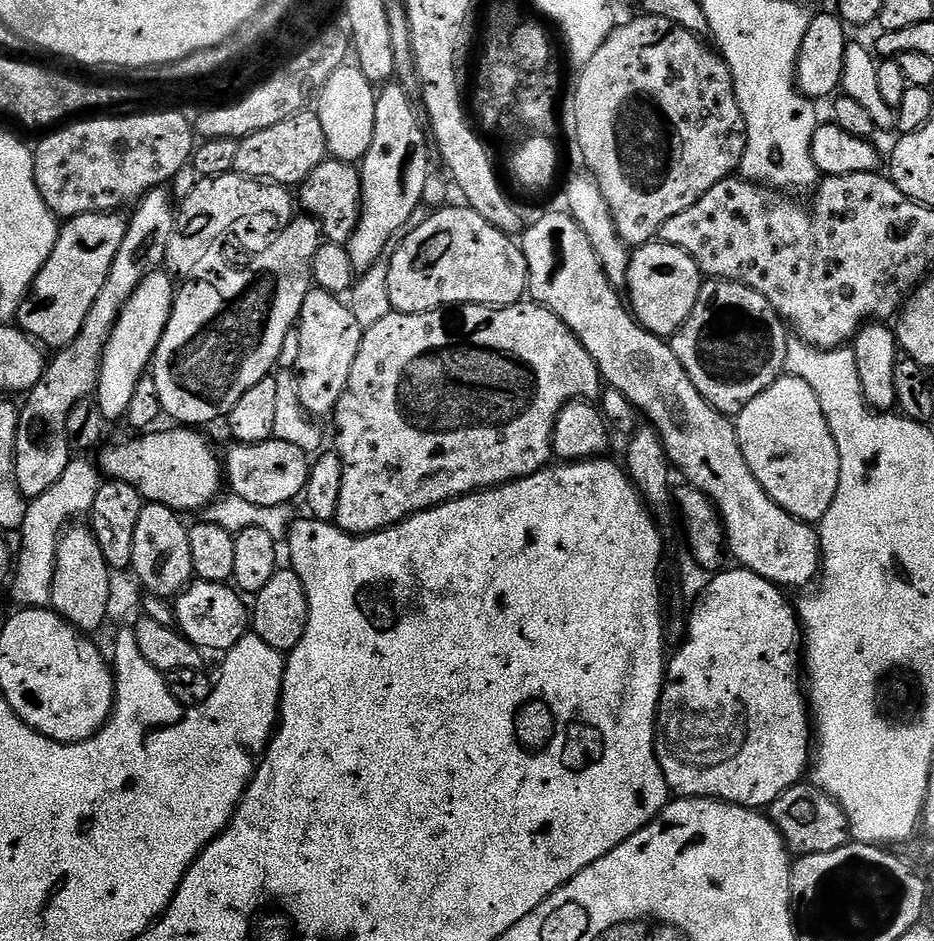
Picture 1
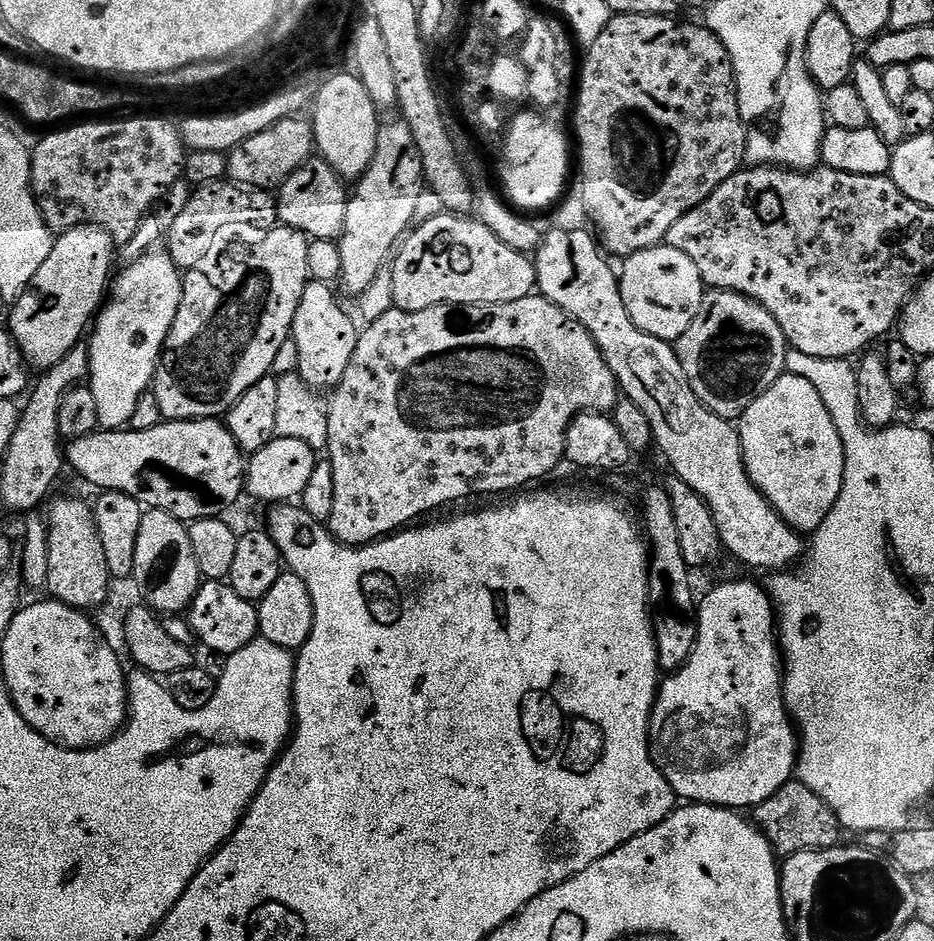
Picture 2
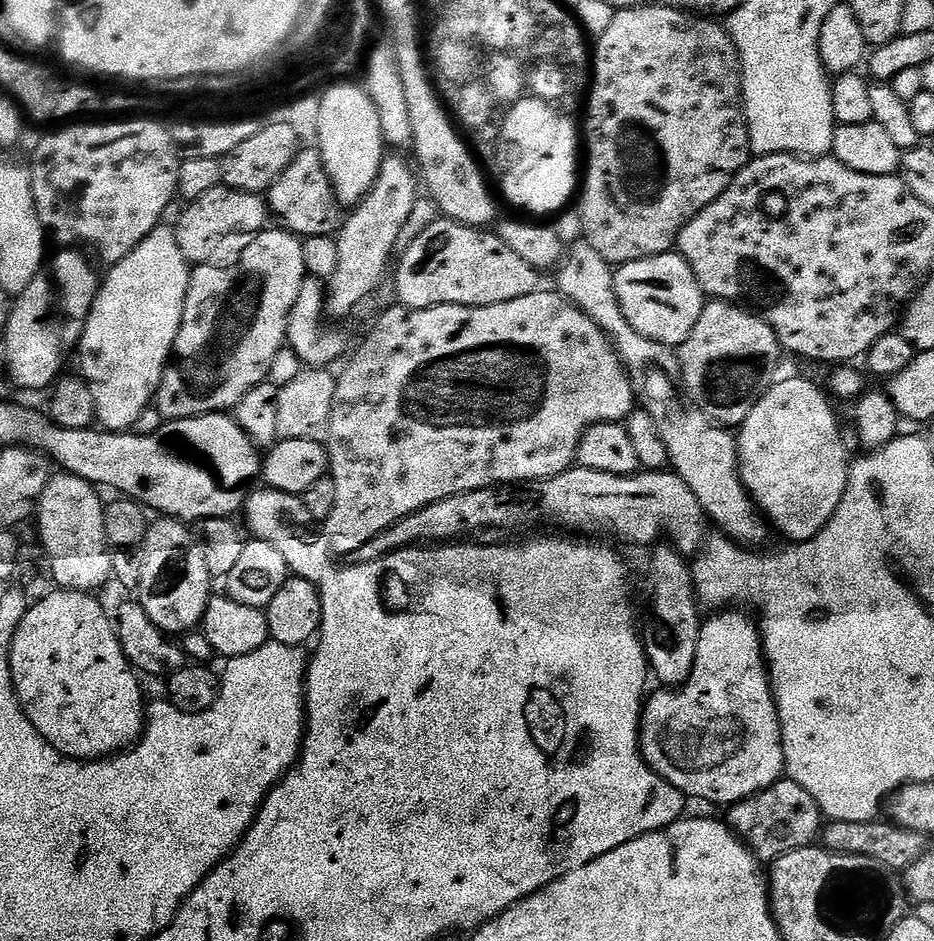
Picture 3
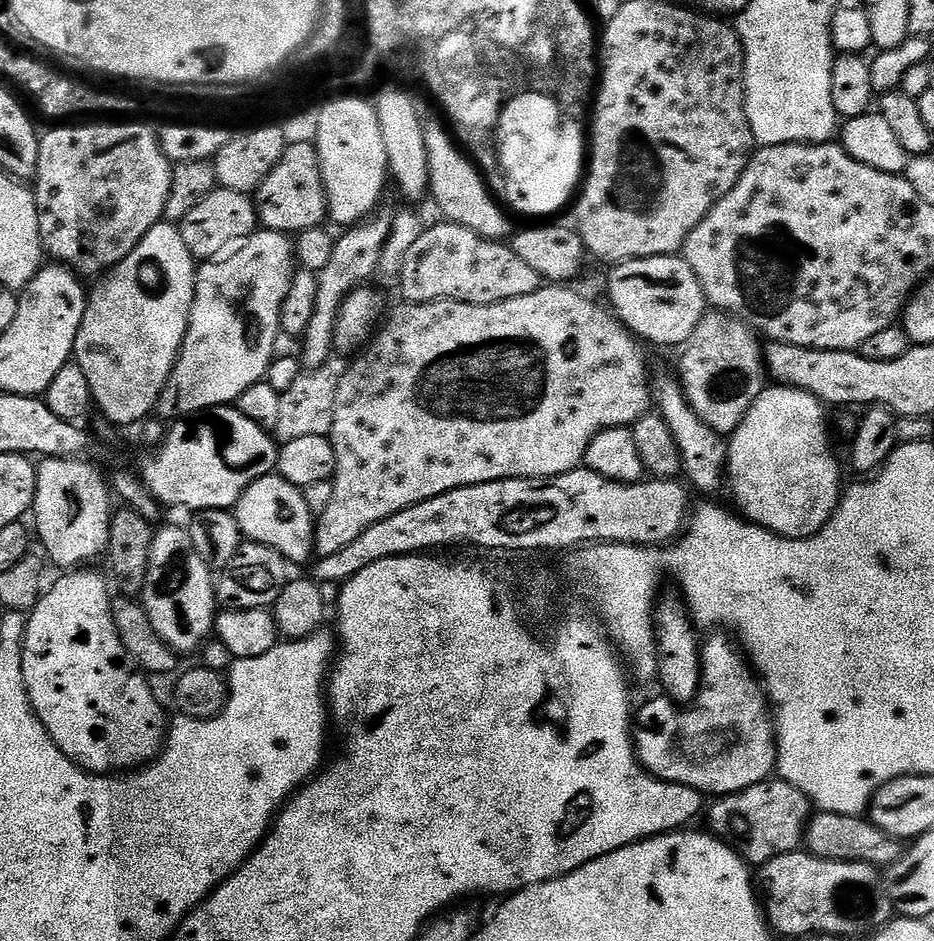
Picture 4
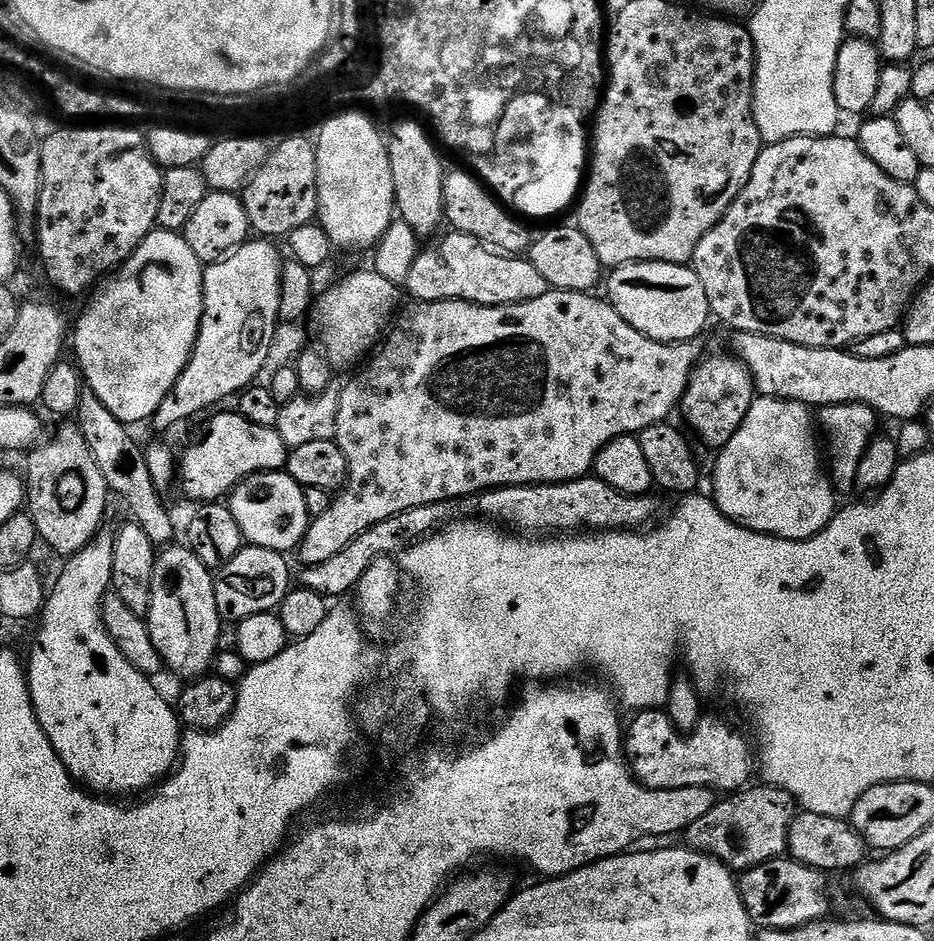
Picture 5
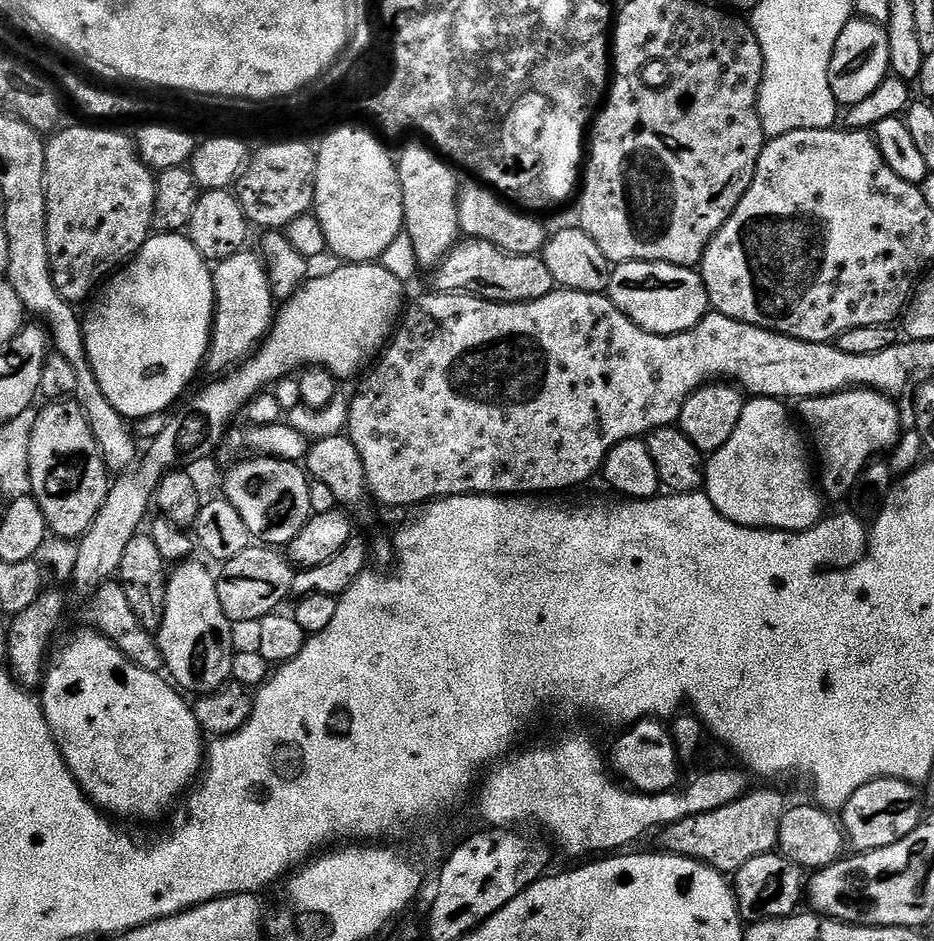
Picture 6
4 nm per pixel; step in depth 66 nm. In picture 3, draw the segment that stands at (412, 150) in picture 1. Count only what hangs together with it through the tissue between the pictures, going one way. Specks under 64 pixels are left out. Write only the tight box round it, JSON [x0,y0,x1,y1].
[324,155,418,321]

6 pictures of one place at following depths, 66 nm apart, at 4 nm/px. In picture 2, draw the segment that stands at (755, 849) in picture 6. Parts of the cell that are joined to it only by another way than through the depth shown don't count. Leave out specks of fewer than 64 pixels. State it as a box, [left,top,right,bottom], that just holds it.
[754,782,842,858]

